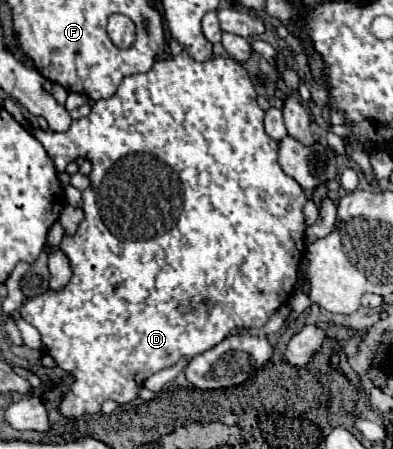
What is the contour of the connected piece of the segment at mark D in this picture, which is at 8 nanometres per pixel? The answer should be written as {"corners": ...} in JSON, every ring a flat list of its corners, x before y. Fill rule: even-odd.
{"corners":[[186,51,166,61,158,61,152,65,150,71,124,77,118,85,118,91,110,99,100,99,92,105,92,111,86,117,74,119,70,129,64,133,32,129,26,125,28,131,44,145,46,153,52,157,58,173,64,173,66,165,76,159,88,159,92,163,90,177,90,193,82,193,86,199,84,203,84,221,80,223,74,237,64,237,60,243,62,253,68,257,72,267,72,279,62,291,46,291,22,305,22,319,34,325,40,335,42,343,50,357,56,359,58,367,72,373,76,383,64,397,60,405,60,413,66,417,82,417,86,413,100,411,102,403,114,399,116,403,128,403,138,397,138,389,144,381,160,369,176,365,182,357,194,357,198,353,208,351,224,337,228,337,236,327,262,327,268,319,278,311,278,307,290,297,292,287,298,277,298,263,306,253,304,245,304,203,306,195,302,187,288,175,284,175,282,167,278,165,278,143,270,139,264,131,264,111,256,103,254,85,246,73,246,69,230,59,230,57,214,57,206,63,194,61]]}

